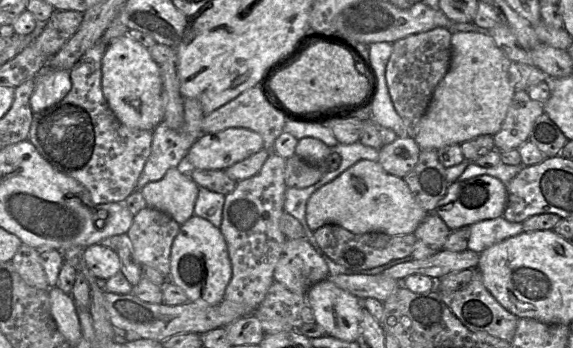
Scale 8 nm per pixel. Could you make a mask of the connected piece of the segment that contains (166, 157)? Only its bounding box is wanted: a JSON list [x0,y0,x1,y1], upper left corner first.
[137,98,204,190]

